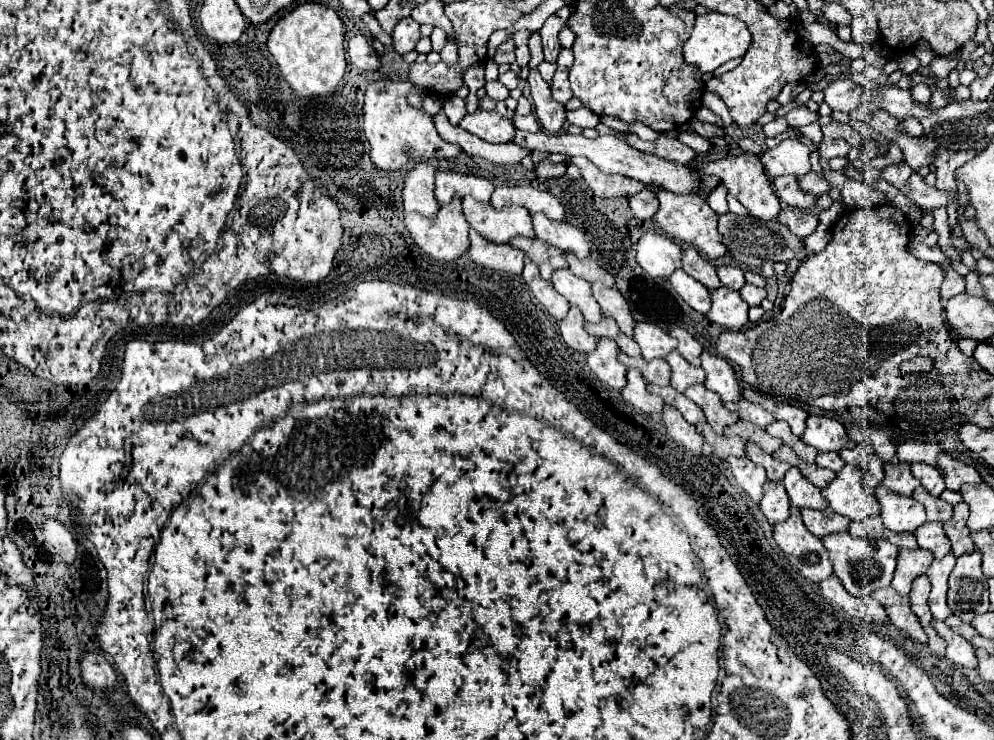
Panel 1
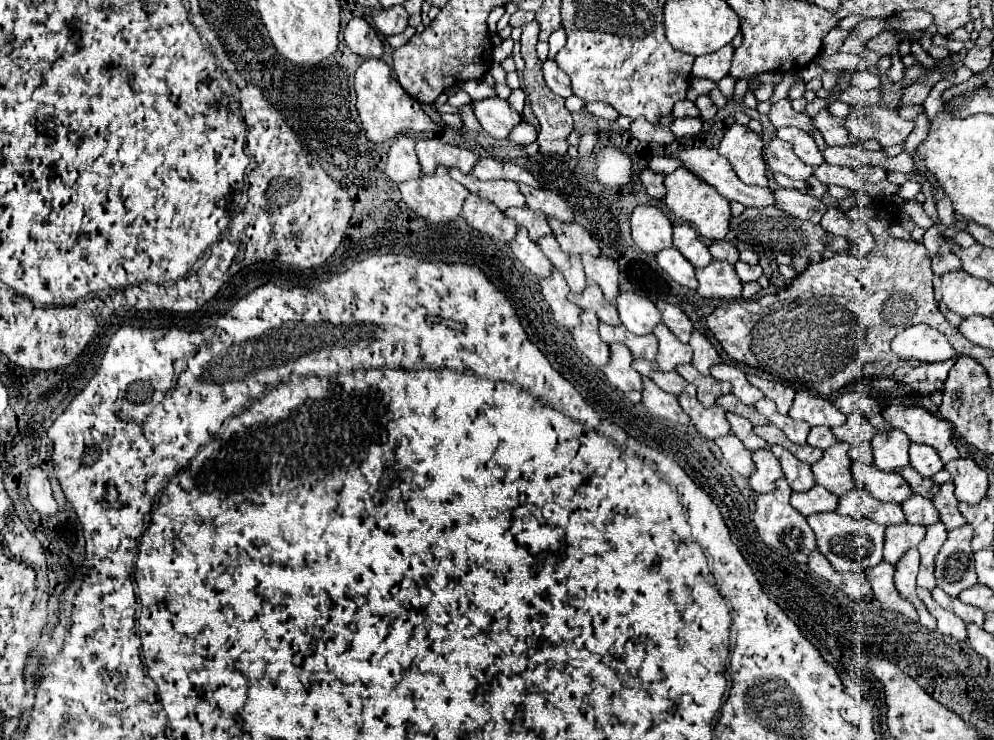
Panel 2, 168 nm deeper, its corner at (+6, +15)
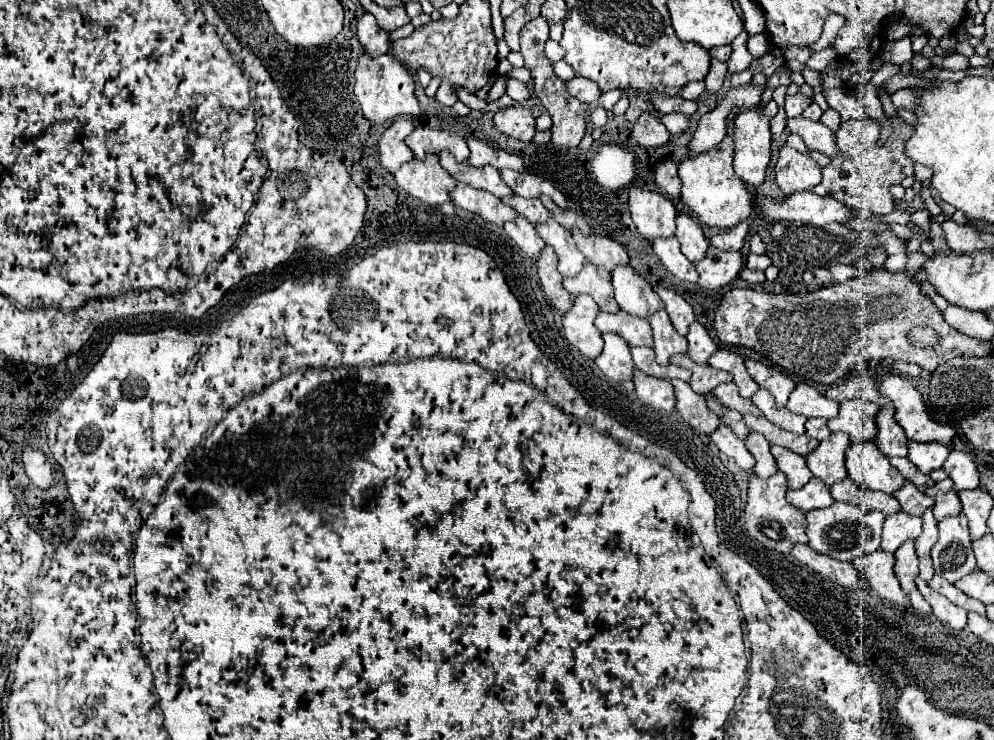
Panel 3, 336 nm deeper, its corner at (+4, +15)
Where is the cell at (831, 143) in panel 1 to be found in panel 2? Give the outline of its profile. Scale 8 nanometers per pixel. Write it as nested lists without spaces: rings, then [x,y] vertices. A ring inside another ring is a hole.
[[[784,98],[784,100],[776,102],[776,104],[770,108],[768,116],[770,116],[770,120],[772,120],[772,124],[774,124],[776,128],[796,126],[796,128],[806,130],[806,132],[808,132],[810,128],[814,128],[810,116],[794,112],[794,108],[792,108],[792,104],[790,104],[790,98]]]

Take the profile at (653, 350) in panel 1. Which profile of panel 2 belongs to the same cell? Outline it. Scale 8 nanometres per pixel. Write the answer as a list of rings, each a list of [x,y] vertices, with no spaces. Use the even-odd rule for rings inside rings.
[[[620,292],[616,296],[616,310],[620,312],[622,324],[632,334],[650,334],[660,322],[658,308],[634,292]]]

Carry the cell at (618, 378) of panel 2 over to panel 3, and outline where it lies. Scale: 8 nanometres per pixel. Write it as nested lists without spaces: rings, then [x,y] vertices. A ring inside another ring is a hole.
[[[616,334],[604,336],[604,350],[596,358],[598,368],[608,380],[626,382],[634,378],[634,364],[630,358],[630,344]]]

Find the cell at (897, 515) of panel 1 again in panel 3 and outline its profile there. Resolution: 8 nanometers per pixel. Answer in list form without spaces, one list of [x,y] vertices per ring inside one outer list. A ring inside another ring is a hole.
[[[874,442],[850,444],[846,454],[848,476],[864,490],[880,490],[894,494],[906,484],[906,478],[892,468],[886,456],[880,456],[880,450]]]

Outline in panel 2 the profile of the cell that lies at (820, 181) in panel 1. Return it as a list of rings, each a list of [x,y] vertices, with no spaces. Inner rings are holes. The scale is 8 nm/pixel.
[[[820,164],[814,170],[814,176],[824,182],[824,184],[838,184],[838,186],[846,186],[852,190],[862,190],[868,192],[868,188],[872,186],[864,186],[862,178],[856,174],[854,168],[844,168],[844,166],[830,166],[830,164]]]

